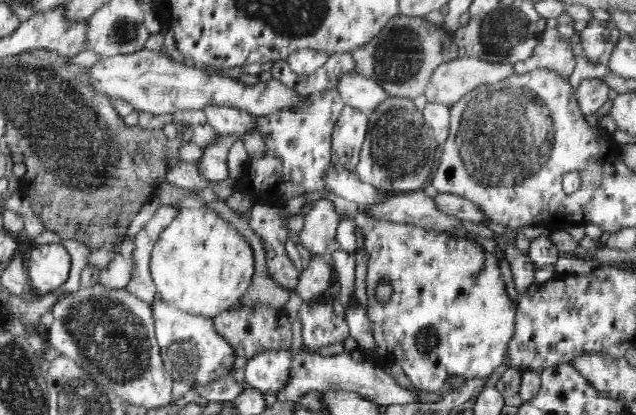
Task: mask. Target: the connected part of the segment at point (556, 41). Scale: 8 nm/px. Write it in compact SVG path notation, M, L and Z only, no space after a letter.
M547 28L541 44L535 48L535 54L530 59L516 63L517 72L526 73L534 69L549 69L564 77L575 72L575 56L571 45L561 39L556 28Z

